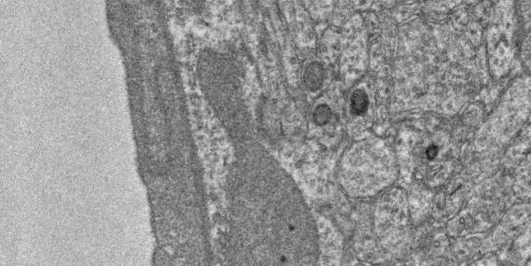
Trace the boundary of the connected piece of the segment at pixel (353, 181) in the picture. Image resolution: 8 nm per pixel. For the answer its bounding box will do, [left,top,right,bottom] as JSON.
[337,128,399,200]

